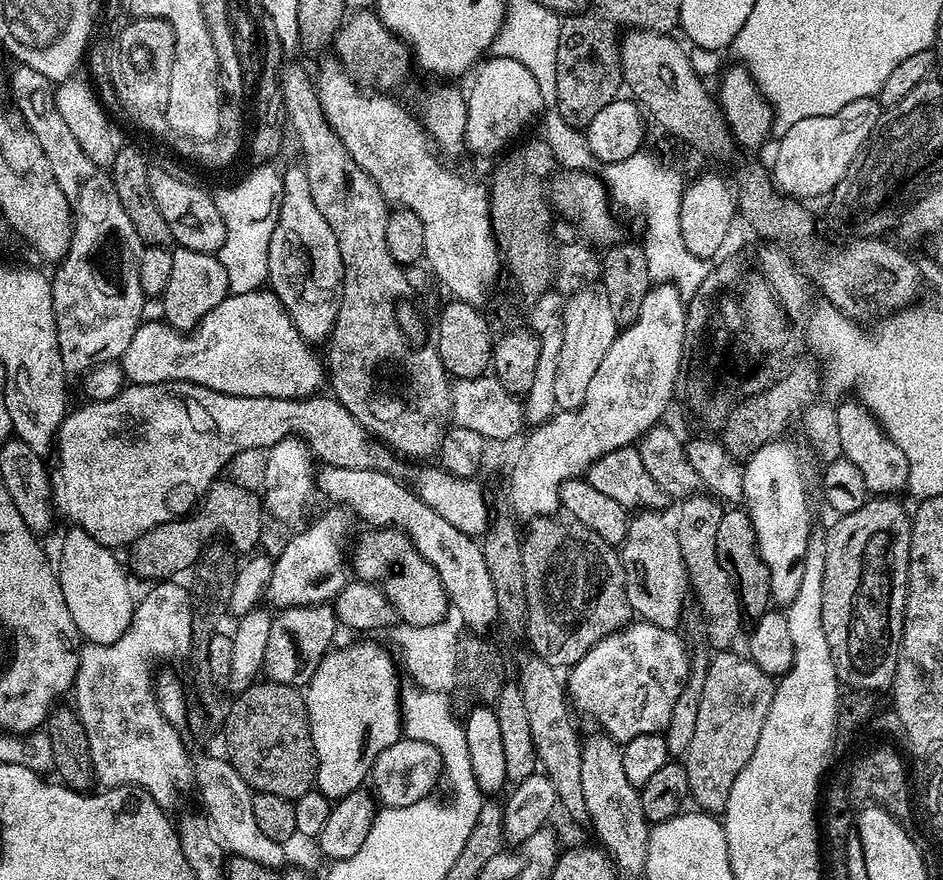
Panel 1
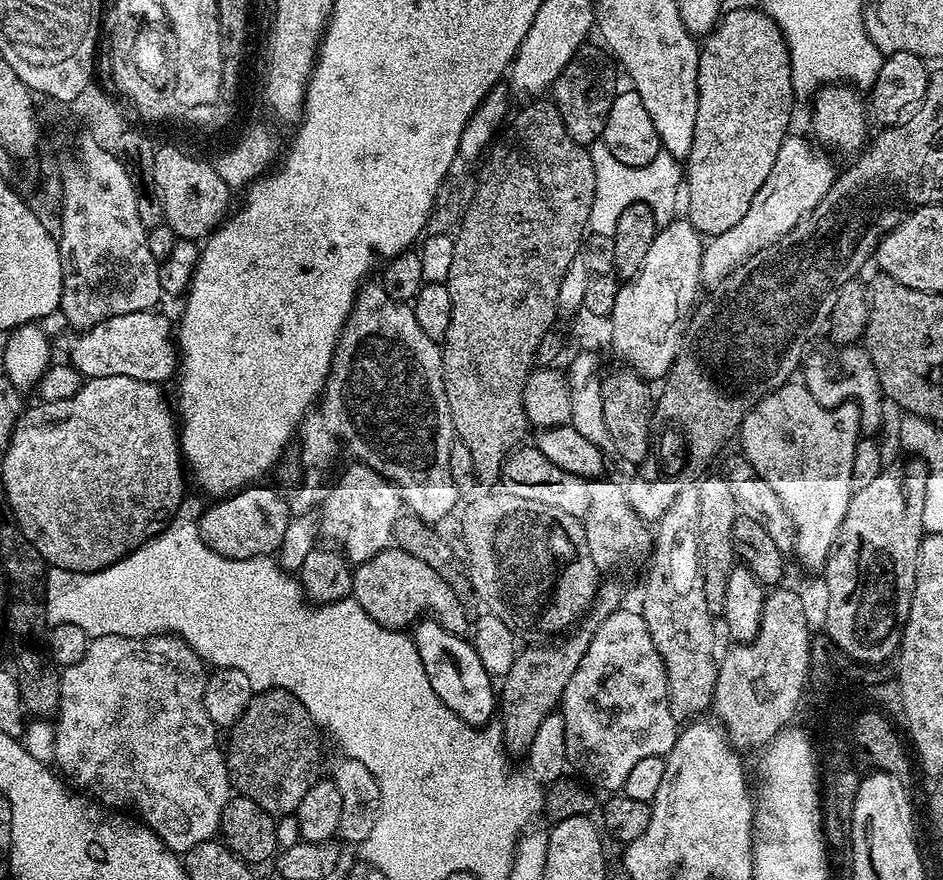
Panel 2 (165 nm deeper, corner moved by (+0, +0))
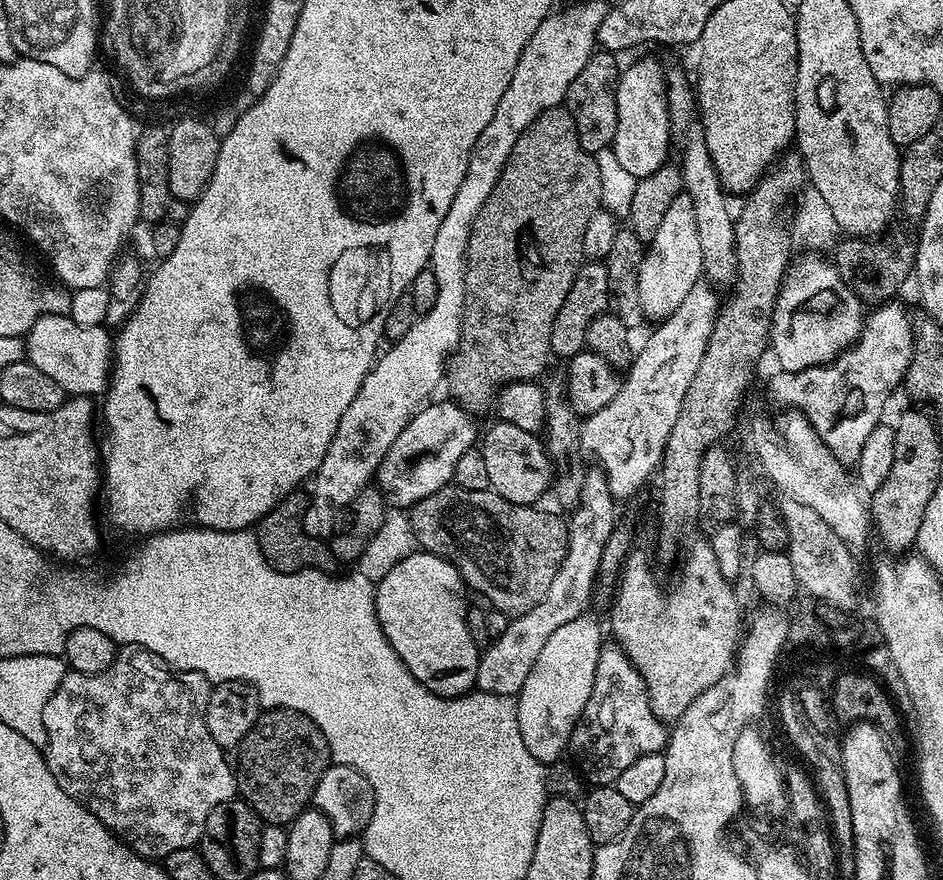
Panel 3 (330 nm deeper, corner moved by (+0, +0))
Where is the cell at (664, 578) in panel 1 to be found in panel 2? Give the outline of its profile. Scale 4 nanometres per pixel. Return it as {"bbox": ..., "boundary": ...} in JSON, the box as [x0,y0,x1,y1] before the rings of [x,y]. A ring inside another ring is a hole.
{"bbox":[582,478,654,570],"boundary":[[[596,478],[589,483],[590,506],[588,513],[582,518],[584,533],[586,534],[586,546],[590,546],[590,558],[594,558],[596,567],[601,570],[607,570],[611,564],[636,564],[639,560],[647,561],[652,551],[654,539],[653,529],[636,513],[634,506],[630,506],[630,498],[625,485],[619,484],[616,480],[608,479]]]}

